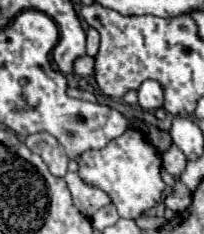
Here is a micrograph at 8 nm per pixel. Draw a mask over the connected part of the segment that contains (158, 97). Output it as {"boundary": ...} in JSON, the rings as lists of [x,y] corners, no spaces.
{"boundary":[[[148,79],[138,89],[138,105],[142,109],[158,109],[164,103],[164,91],[162,85],[154,79]]]}

